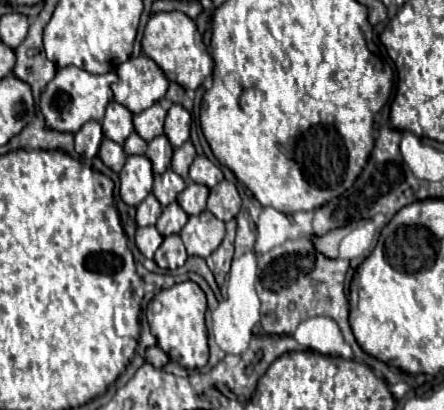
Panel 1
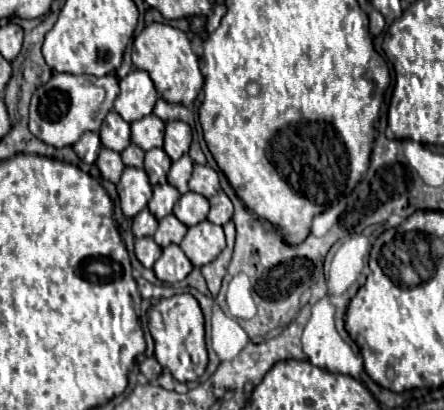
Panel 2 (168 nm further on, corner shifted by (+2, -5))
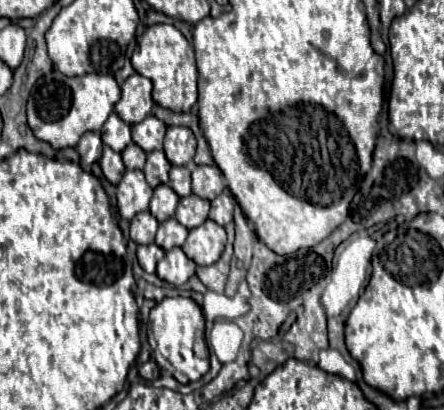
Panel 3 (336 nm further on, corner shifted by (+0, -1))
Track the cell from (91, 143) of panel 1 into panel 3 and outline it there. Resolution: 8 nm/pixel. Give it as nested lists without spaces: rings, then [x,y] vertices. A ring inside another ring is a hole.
[[[87,132],[81,136],[79,144],[77,144],[77,152],[81,156],[81,160],[85,164],[93,164],[101,158],[101,150],[103,150],[103,142],[101,142],[101,134],[99,132]]]

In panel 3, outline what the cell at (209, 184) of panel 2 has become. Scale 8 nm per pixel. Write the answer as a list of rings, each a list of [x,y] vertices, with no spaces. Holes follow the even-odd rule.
[[[193,166],[191,168],[193,178],[193,194],[213,200],[225,190],[225,178],[223,172],[217,166]]]

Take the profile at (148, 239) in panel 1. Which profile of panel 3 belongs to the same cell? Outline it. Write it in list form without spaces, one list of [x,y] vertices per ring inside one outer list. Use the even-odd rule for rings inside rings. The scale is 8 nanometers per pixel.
[[[157,244],[137,246],[137,258],[139,258],[139,264],[141,264],[141,268],[145,272],[155,272],[155,266],[163,256],[165,256],[165,250],[159,248]]]

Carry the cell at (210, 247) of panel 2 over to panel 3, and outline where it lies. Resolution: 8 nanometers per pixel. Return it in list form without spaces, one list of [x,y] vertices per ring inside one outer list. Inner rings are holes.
[[[205,220],[201,226],[189,230],[189,236],[181,248],[197,266],[209,266],[219,260],[225,242],[225,228],[215,224],[213,220]]]

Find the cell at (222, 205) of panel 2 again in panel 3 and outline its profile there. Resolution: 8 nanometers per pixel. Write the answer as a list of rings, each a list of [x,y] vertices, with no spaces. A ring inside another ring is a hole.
[[[219,194],[213,202],[211,202],[211,212],[209,218],[215,220],[217,224],[225,226],[233,220],[233,200],[227,194]]]

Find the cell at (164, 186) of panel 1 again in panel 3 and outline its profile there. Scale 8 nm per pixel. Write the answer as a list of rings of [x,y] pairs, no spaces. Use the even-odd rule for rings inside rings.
[[[161,184],[155,188],[155,194],[151,198],[151,214],[159,220],[165,222],[167,218],[171,218],[175,214],[175,206],[179,202],[179,196],[175,194],[173,188]]]

